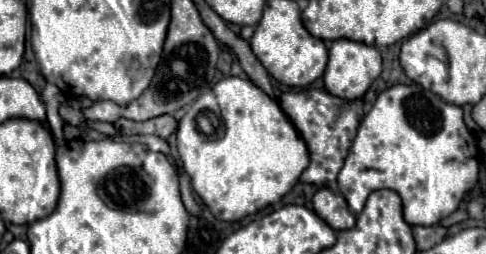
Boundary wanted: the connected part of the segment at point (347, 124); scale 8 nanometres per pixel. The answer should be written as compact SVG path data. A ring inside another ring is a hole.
M299 89L281 93L279 105L293 121L295 129L299 129L303 141L307 141L309 147L311 161L299 181L337 189L337 173L343 167L343 157L347 155L347 149L351 147L351 141L355 137L355 129L363 113L363 101L343 101L321 89Z

